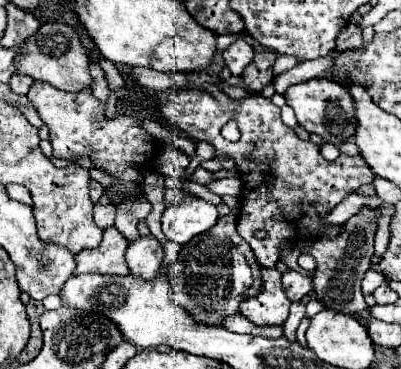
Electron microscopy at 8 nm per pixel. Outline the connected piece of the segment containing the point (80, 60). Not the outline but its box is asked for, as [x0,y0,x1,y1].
[16,22,94,90]

